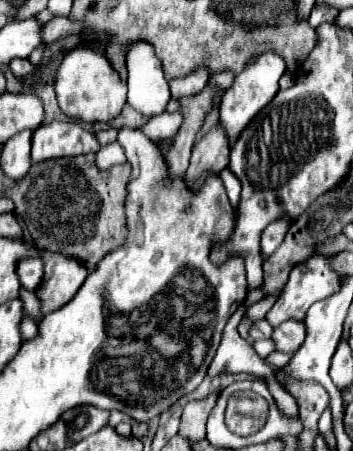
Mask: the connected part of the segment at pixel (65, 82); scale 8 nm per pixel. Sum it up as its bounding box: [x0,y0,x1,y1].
[53,47,127,123]

